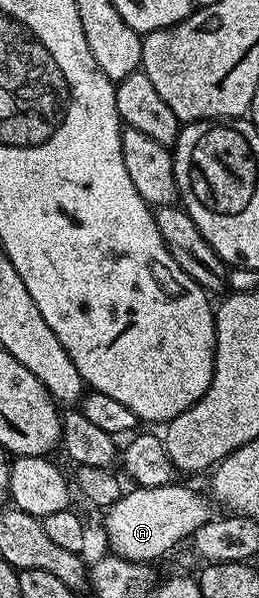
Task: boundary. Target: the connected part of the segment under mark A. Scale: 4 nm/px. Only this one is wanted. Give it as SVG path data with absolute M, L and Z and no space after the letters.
M173 483L162 487L129 488L113 505L108 506L104 517L104 533L113 554L127 561L156 563L179 541L187 542L202 527L202 523L212 520L214 505L207 496L188 485Z

